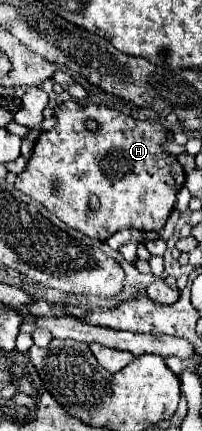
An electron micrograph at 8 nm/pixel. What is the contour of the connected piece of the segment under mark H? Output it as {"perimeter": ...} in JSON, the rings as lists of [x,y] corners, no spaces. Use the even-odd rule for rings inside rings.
{"perimeter":[[[74,100],[62,102],[54,116],[58,124],[38,136],[26,170],[16,176],[16,188],[90,238],[108,240],[122,228],[162,230],[184,184],[182,166],[160,148],[168,130],[160,122],[134,120],[118,110]],[[88,118],[100,122],[98,134],[90,134],[84,128]],[[90,194],[98,196],[98,210],[88,208]]]}

